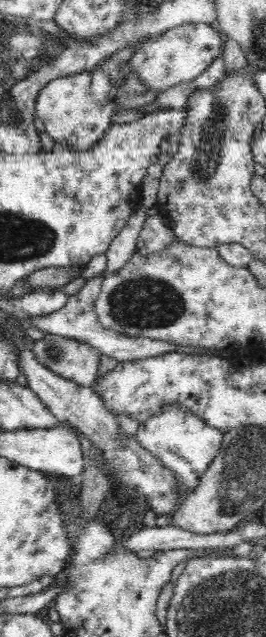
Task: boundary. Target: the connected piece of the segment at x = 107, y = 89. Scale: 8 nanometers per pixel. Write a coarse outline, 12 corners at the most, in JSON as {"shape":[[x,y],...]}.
{"shape":[[121,64],[116,89],[95,68],[53,79],[35,113],[56,142],[85,151],[114,111],[142,109],[152,91]]}

